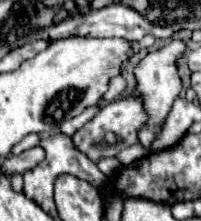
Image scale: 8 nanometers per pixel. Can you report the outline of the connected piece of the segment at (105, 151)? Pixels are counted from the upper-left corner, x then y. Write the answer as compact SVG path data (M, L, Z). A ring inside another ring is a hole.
M124 97L124 99L116 99L112 103L108 103L106 107L102 107L94 119L90 119L82 129L78 129L72 135L72 143L74 147L84 153L90 161L98 163L102 157L116 157L122 149L138 143L136 141L136 131L140 129L140 125L144 125L146 121L146 113L140 105L140 101L136 97Z

